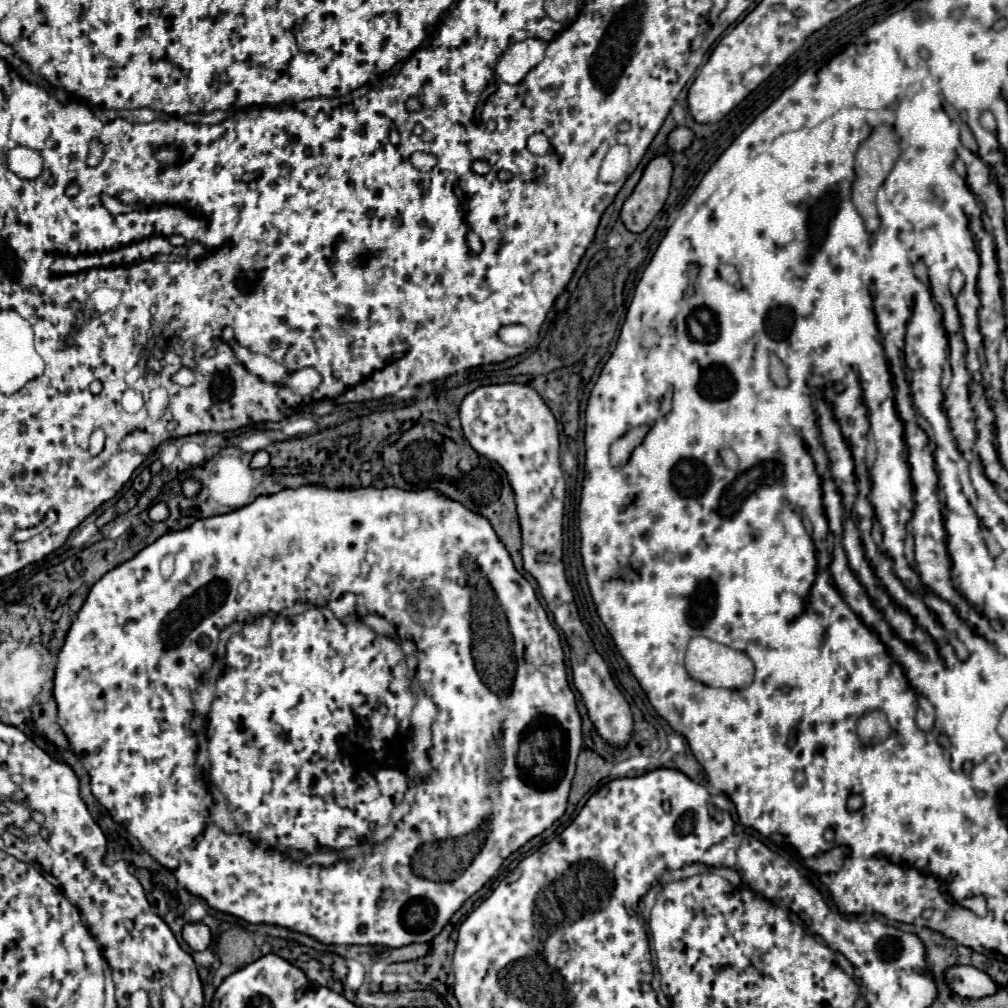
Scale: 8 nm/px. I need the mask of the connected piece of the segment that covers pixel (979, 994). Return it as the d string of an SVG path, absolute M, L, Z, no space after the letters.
M974 966L948 968L946 984L952 992L964 998L984 998L996 992L996 984L988 978L988 974L976 970Z

